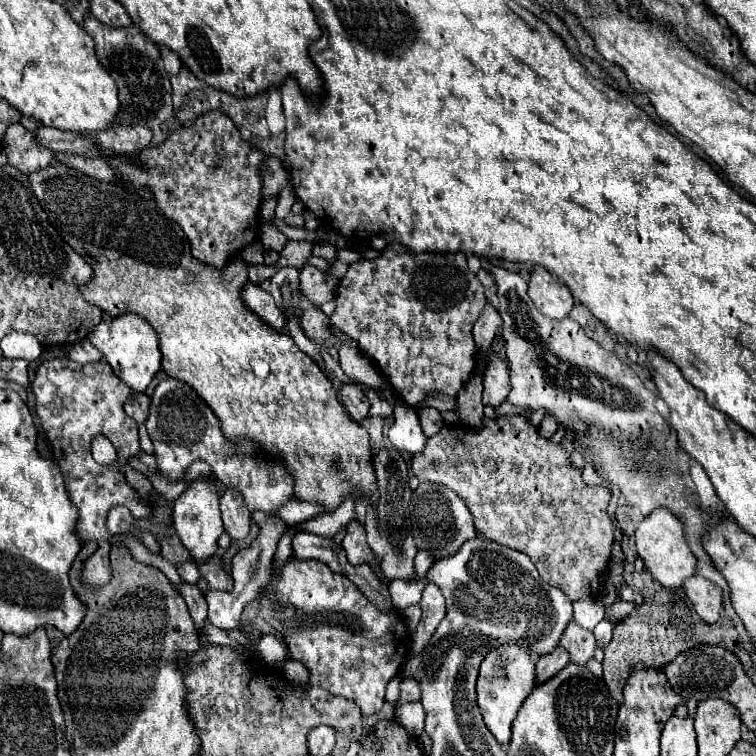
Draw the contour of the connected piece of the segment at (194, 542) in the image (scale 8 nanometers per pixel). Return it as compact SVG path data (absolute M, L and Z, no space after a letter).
M197 477L189 487L173 501L173 525L181 543L189 549L195 561L207 561L217 551L217 539L223 533L221 511L219 511L219 493L213 477Z

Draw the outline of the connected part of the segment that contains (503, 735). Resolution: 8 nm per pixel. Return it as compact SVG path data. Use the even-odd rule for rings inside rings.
M507 641L505 645L491 645L491 649L487 651L479 667L477 703L489 731L495 735L495 739L499 739L503 747L509 745L511 725L513 725L513 719L517 717L519 707L535 687L535 663L537 663L537 657L531 655L529 649L523 649L515 641Z

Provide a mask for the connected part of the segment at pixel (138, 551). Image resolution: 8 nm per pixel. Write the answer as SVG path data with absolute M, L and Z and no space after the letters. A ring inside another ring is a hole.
M113 537L111 541L121 541L121 543L125 543L127 547L129 547L129 551L131 551L131 555L137 559L137 561L141 561L141 563L147 563L147 565L153 565L153 567L157 567L157 569L161 569L169 579L171 579L171 583L185 583L183 579L181 579L181 575L177 573L177 569L167 561L167 559L163 559L161 555L155 555L155 553L151 553L141 541L137 541L137 539L117 539L117 537Z

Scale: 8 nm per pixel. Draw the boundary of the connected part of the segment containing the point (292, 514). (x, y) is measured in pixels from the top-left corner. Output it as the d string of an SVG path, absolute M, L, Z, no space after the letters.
M293 499L287 505L283 505L279 511L275 511L275 515L283 515L283 519L287 519L287 525L303 523L307 519L313 519L315 515L321 515L321 513L323 513L323 507L319 507L317 503L299 501L299 499Z

